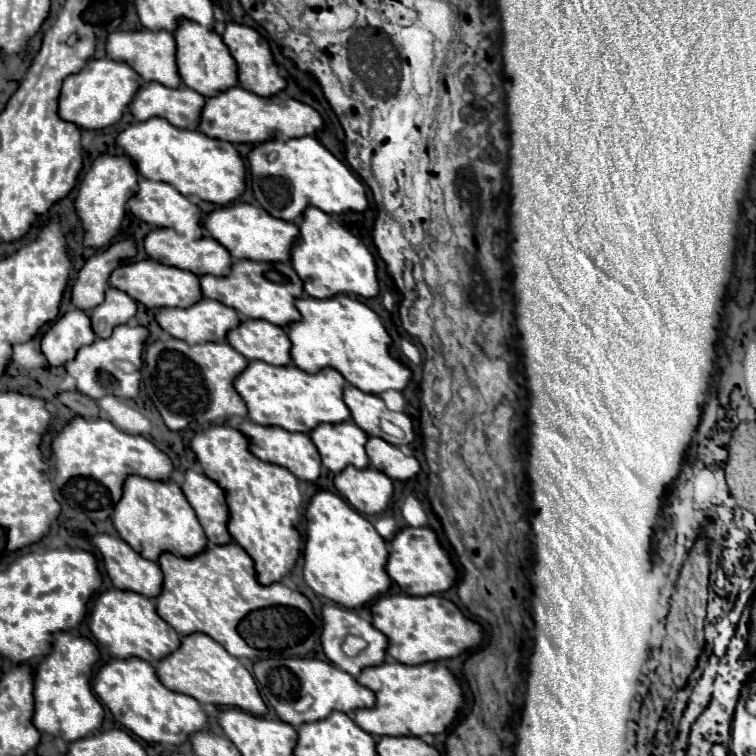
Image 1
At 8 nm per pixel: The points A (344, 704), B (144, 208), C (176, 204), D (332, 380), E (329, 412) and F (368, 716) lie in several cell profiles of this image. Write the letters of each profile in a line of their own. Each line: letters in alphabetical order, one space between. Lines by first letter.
A
B C
D E
F

